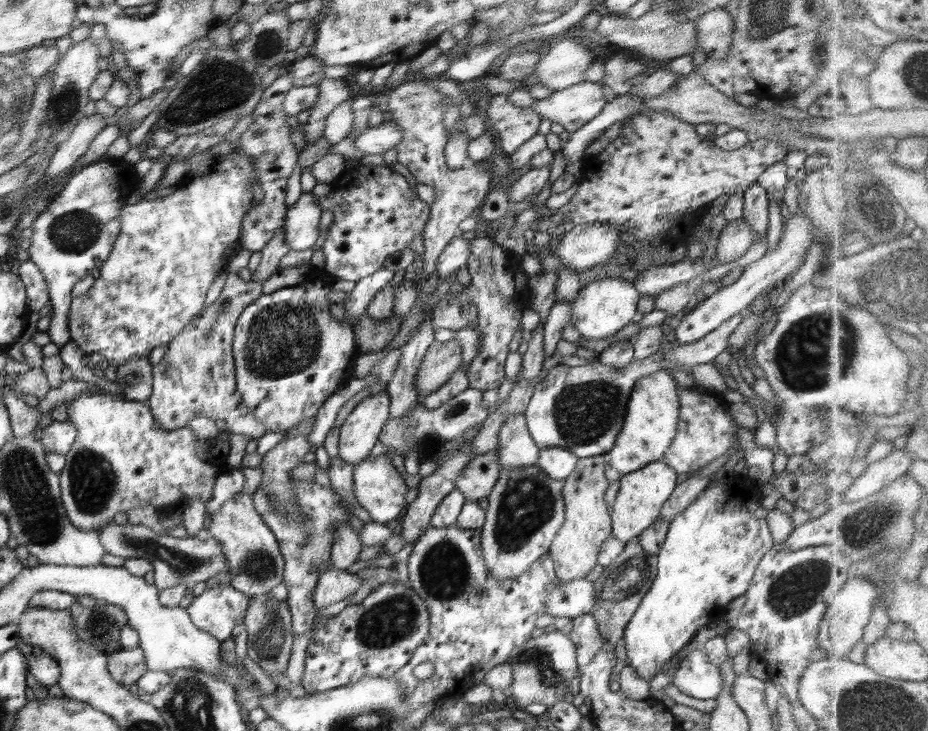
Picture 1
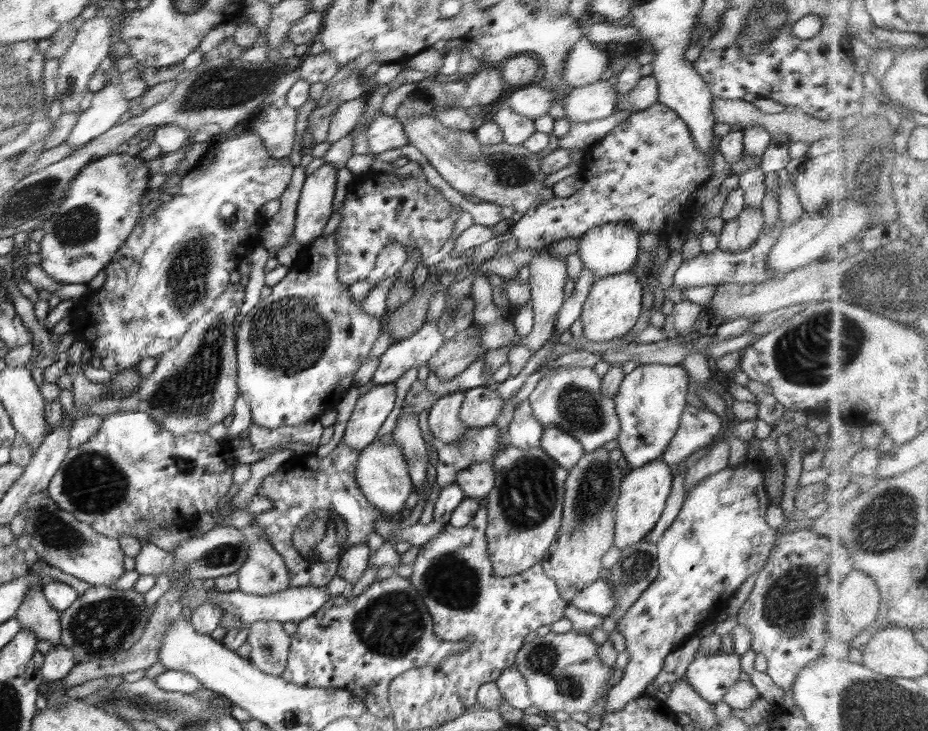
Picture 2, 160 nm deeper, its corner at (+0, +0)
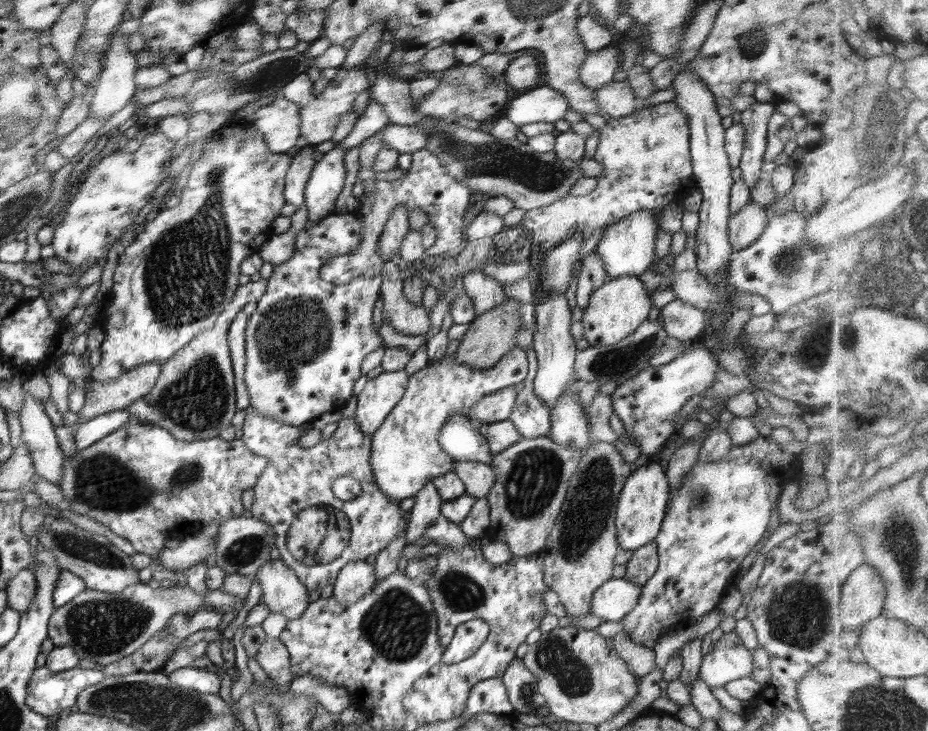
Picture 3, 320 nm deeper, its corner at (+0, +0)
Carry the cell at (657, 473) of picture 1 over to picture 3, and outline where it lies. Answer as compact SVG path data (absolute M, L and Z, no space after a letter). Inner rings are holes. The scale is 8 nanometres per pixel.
M649 462L632 472L624 482L616 504L615 528L619 547L633 551L653 542L660 533L670 498L668 478L660 464Z

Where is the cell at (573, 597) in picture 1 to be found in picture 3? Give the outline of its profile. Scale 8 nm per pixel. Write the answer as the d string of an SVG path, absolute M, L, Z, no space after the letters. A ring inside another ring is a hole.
M626 577L612 578L601 584L590 601L590 613L602 621L618 622L632 612L642 587Z

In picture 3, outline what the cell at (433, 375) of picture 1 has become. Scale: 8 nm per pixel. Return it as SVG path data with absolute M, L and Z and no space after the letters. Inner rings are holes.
M508 297L501 305L477 316L464 334L461 345L454 356L475 369L492 368L507 352L519 346L516 342L518 329L522 328L522 317L518 312L522 301Z

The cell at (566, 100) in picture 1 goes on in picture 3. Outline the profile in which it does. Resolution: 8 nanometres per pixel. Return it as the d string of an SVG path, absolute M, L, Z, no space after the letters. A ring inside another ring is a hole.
M613 81L594 90L601 115L609 120L629 116L639 108L639 99L628 81Z

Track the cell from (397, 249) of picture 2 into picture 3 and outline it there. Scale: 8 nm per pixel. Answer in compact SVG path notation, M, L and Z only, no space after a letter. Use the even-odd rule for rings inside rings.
M398 205L387 218L379 238L381 254L384 258L393 259L394 252L399 250L399 244L409 230L409 212L404 205Z

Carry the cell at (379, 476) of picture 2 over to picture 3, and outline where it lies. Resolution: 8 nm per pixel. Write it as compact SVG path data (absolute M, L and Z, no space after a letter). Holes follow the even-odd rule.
M517 346L507 352L492 368L475 369L467 364L461 363L454 354L442 357L438 362L429 363L426 367L409 376L406 392L402 395L400 402L388 414L386 420L371 434L370 466L374 482L380 488L384 496L401 502L407 498L416 497L426 484L432 482L438 476L453 471L453 463L449 455L438 442L441 428L447 423L449 416L462 414L469 416L470 409L479 401L503 388L513 386L522 382L528 373L528 359L526 351Z

